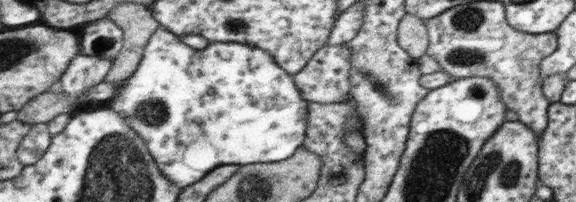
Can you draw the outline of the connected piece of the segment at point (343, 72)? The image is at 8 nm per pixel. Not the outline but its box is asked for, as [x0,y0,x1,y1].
[294,44,351,103]

